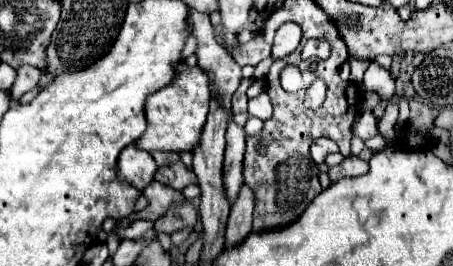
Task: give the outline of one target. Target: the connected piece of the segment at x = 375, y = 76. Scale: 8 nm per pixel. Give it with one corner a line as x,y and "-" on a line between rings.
374,60
370,62
360,86
364,90
372,90
372,92
380,94
380,98
386,98
386,100
394,96
394,78
392,78
390,70
386,70
384,66
380,66

